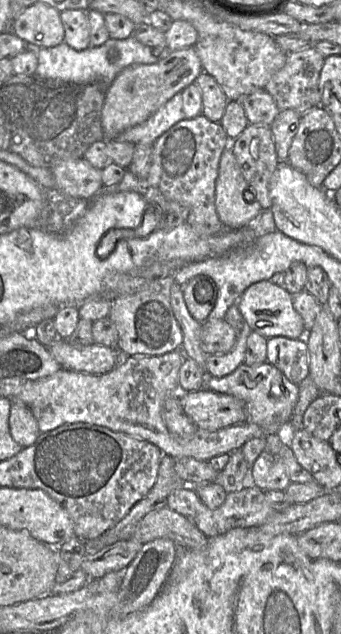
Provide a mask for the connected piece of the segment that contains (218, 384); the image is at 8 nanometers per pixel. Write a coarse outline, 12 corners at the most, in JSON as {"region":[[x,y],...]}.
{"region":[[267,361],[204,388],[242,400],[247,421],[289,425],[298,384]]}

